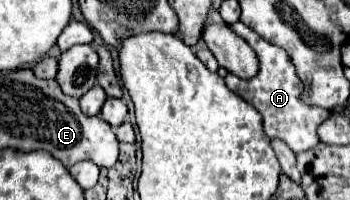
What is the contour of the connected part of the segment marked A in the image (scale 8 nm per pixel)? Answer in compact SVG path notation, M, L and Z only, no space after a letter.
M235 22L231 28L237 30L237 34L241 34L249 42L249 46L255 50L255 54L259 58L259 72L257 72L257 76L249 78L249 80L237 78L234 74L227 74L224 78L227 82L227 88L237 92L239 96L243 96L247 102L251 102L263 114L265 134L269 138L283 140L295 154L315 148L319 144L317 128L319 128L321 122L325 122L331 116L331 112L323 110L319 106L311 106L311 104L301 102L303 82L297 76L289 54L281 46L277 46L273 42L267 42L257 32L247 28L243 22Z

